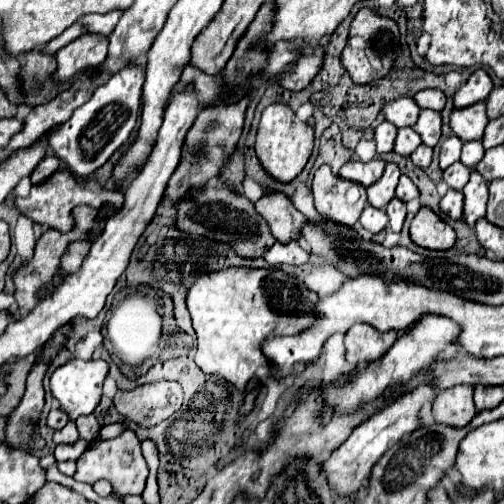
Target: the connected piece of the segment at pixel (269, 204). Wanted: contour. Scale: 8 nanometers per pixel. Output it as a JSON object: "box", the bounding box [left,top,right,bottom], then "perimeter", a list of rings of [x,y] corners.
{"box":[255,192,307,244],"perimeter":[[[279,192],[265,194],[259,202],[255,202],[255,208],[267,220],[273,236],[281,244],[297,240],[301,236],[301,228],[307,224],[307,218],[291,204],[285,194]]]}

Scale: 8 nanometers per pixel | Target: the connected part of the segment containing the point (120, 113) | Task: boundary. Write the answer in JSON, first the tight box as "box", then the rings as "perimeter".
{"box":[49,62,143,178],"perimeter":[[[135,62],[121,68],[105,84],[101,84],[83,106],[73,112],[67,124],[61,124],[49,132],[49,146],[69,172],[79,178],[87,178],[99,166],[103,166],[119,146],[129,140],[141,108],[143,68],[143,64]]]}

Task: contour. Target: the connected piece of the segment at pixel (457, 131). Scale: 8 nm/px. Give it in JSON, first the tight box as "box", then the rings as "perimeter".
{"box":[449,102,487,142],"perimeter":[[[479,102],[471,108],[461,108],[461,110],[453,110],[451,118],[449,118],[449,126],[451,132],[461,138],[463,142],[471,142],[471,140],[481,140],[483,130],[487,126],[487,116],[485,116],[485,102]]]}

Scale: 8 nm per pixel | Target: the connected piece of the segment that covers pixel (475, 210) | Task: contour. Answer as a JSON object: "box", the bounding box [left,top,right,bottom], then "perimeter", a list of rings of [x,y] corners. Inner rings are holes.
{"box":[463,172,487,228],"perimeter":[[[477,172],[471,174],[471,180],[463,188],[463,222],[473,228],[477,220],[485,218],[487,208],[487,182]]]}

